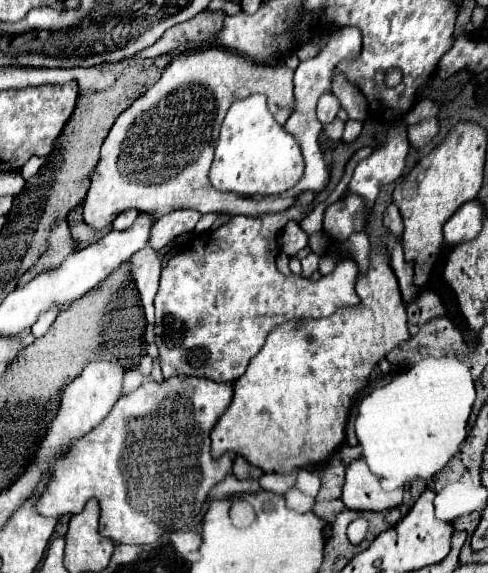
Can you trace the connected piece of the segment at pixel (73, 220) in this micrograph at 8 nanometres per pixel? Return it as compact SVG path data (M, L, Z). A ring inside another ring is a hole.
M77 205L77 207L67 215L67 221L69 221L71 237L75 239L77 247L87 247L87 245L99 241L105 233L103 233L103 231L97 231L97 229L91 229L91 227L83 221L81 213L83 213L83 207Z

